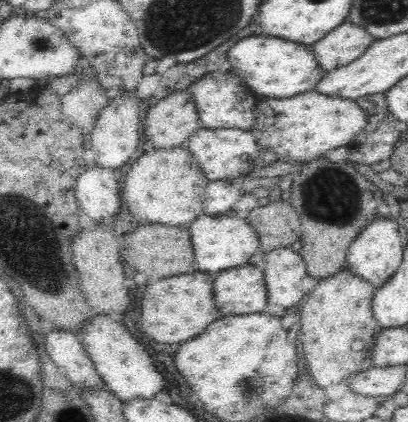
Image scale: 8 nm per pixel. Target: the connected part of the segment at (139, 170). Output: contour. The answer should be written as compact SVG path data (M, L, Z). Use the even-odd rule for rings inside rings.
M186 145L159 150L154 148L131 160L124 174L121 197L137 220L174 227L186 226L184 223L193 222L202 215L205 189L209 181Z

